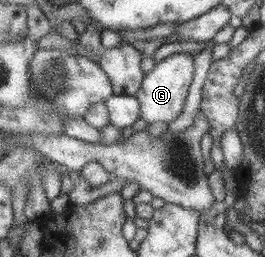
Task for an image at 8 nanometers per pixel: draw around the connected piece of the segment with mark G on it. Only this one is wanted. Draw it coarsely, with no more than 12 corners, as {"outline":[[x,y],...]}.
{"outline":[[190,53],[144,74],[135,99],[147,125],[172,121],[194,77]]}

